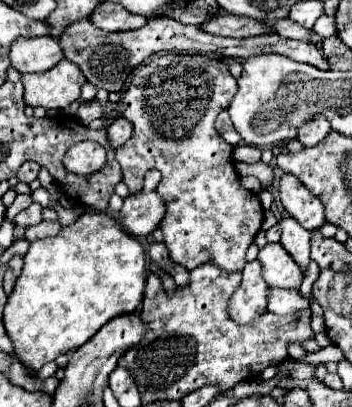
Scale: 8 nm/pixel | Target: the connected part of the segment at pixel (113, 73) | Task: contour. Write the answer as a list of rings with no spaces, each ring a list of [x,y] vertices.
[[[155,17],[149,19],[143,27],[133,29],[133,31],[103,31],[97,29],[89,19],[71,23],[65,31],[63,31],[63,41],[59,37],[59,43],[65,51],[65,59],[69,59],[71,63],[75,63],[85,79],[89,83],[93,83],[99,89],[107,89],[107,91],[121,91],[129,73],[141,65],[145,59],[149,59],[155,53],[169,53],[169,51],[193,51],[193,53],[213,53],[217,57],[235,57],[235,59],[247,59],[247,57],[255,57],[255,55],[263,55],[263,53],[277,53],[277,55],[285,55],[297,63],[307,63],[313,65],[317,69],[327,71],[329,63],[323,57],[323,53],[309,41],[293,41],[293,39],[285,39],[277,33],[273,35],[257,35],[257,37],[247,37],[247,39],[219,39],[215,35],[207,35],[205,31],[199,31],[199,27],[195,25],[183,25],[175,19],[167,19],[167,17]]]

